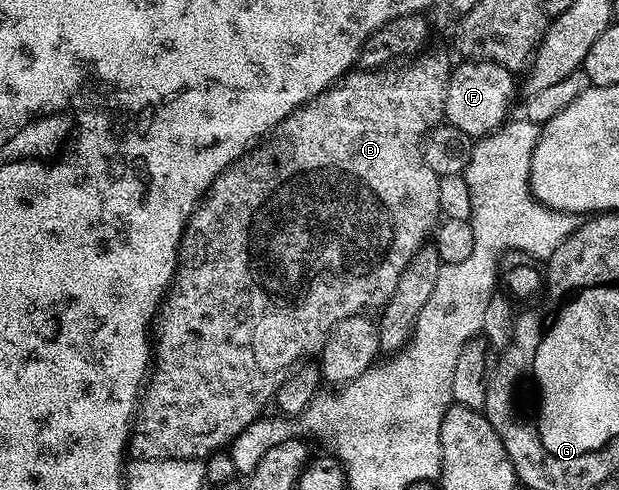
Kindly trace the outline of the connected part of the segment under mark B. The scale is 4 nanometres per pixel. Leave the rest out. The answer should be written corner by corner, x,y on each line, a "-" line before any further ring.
431,54
428,58
422,58
420,57
418,60
412,61
408,65
412,65
408,70
395,70
399,68
384,68
382,70
352,69
350,72
344,74
335,85
330,86
324,94
318,94
313,101
306,102
304,106
298,106
288,118
276,124
274,130
271,131
268,137
262,139
258,145
248,150
243,157
236,160
229,168
225,168
225,172
221,172
217,176
217,180
213,180
210,190
207,191
203,201
199,203
199,207
191,213
191,219
187,221
187,226
183,229
183,239
179,245
179,267
175,270
175,278
171,281
171,289
168,290
167,297
163,305
160,306
158,315
153,323
153,373
150,375
149,385
142,395
131,427
129,454
132,459
165,460
166,458
189,458
198,460
200,458
200,460
203,460
216,452
222,451
224,448
230,447
233,439
245,428
249,428
249,424
260,421
262,414
259,413
266,406
270,407
272,405
277,388
281,388
281,384
287,379
287,375
291,373
296,363
300,360
314,359
316,356
322,354
325,340
338,322
346,318
354,318
362,315
364,312
371,312
367,310
375,310
374,312
382,311
383,307
390,301
397,288
397,282
401,280
401,274
405,272
405,268
411,263
415,254
434,235
435,227
441,221
438,202
439,181
441,178
425,162
423,147
424,141
428,137
432,127
444,121
445,92
449,88
449,76
453,69
453,62
450,62
443,54

